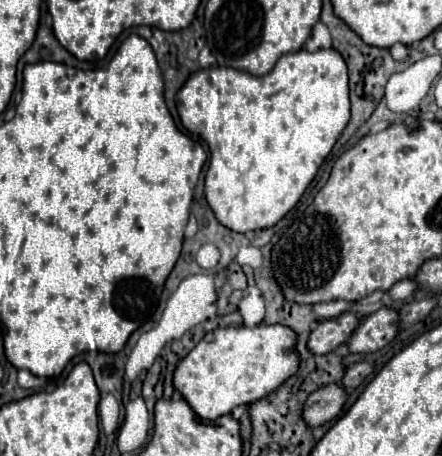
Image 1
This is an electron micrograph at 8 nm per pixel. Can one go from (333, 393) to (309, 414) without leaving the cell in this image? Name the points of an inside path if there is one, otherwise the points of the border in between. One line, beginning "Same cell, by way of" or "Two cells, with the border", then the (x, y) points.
Same cell, by way of (328, 409)

